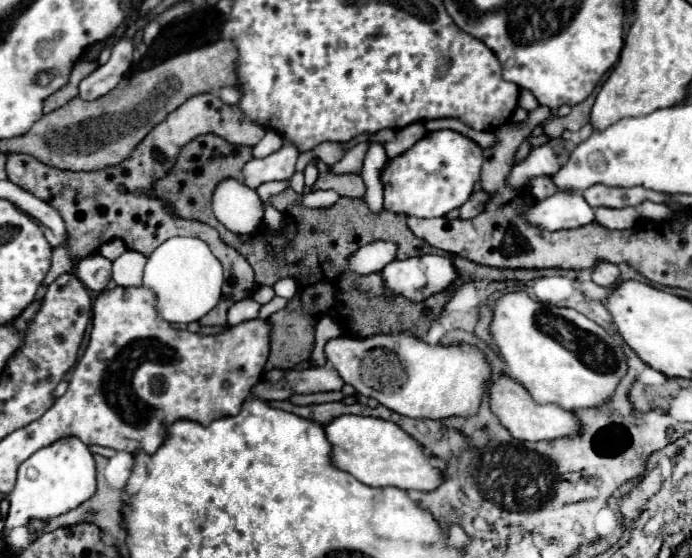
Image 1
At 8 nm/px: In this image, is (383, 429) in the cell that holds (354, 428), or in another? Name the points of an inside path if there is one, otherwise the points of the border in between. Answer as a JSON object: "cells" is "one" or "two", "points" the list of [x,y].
{"cells":"one","points":[[369,434]]}

